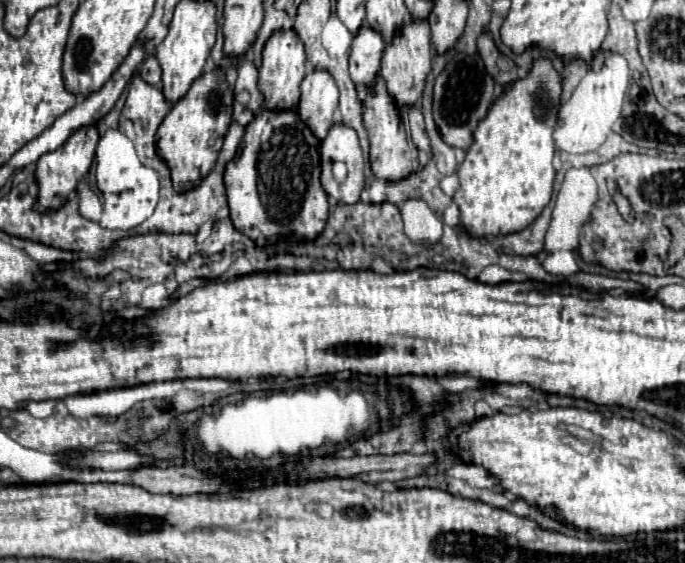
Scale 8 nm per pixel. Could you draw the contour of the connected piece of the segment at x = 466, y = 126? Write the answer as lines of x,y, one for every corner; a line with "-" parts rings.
465,53
451,55
445,71
435,81
435,93
433,93
433,119
439,127
443,141
451,147
467,151
473,143
473,131
493,105
493,97
495,97
495,81
493,77
489,77
489,73
485,73
481,59
471,59

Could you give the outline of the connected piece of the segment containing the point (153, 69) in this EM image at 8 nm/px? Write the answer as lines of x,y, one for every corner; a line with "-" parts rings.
153,55
145,59
145,63
139,67
139,77
149,83
149,85
159,85
161,83
161,67

